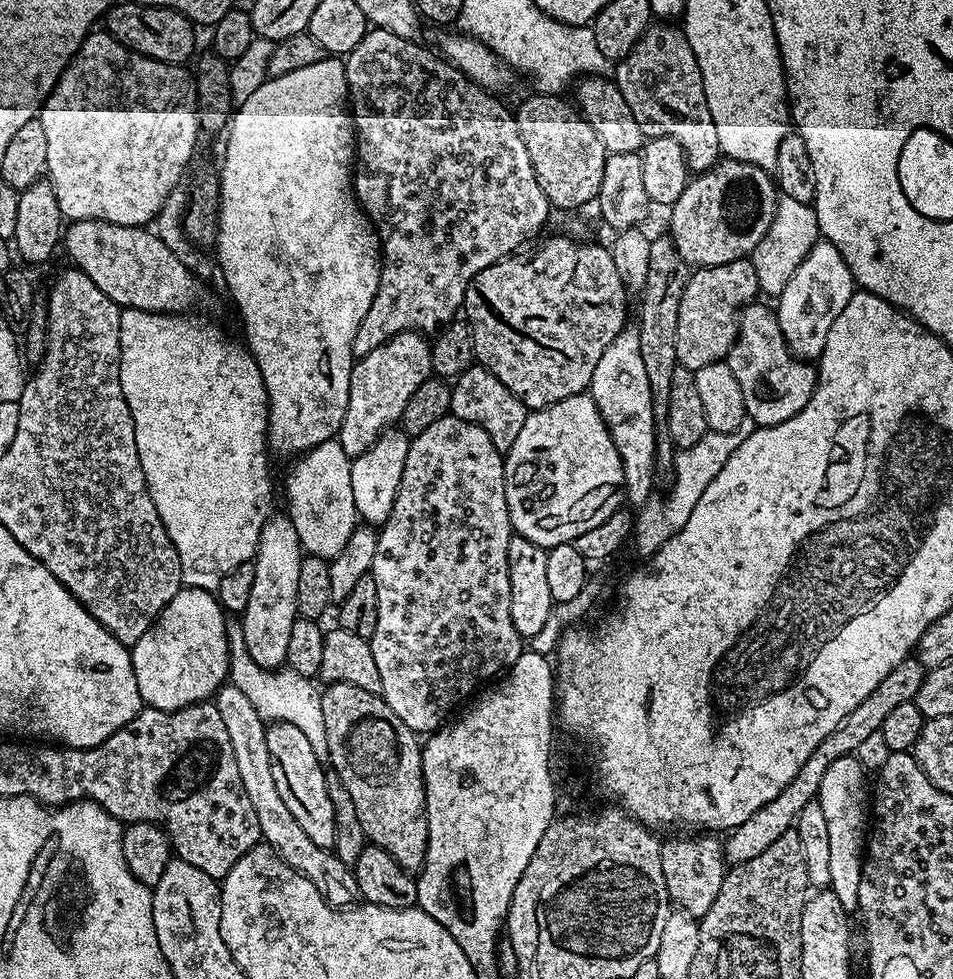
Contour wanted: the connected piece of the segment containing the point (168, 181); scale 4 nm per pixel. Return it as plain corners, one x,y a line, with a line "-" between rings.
106,30
89,32
87,40
76,51
76,57
66,66
54,90
48,95
38,117
42,131
46,133
46,178
54,186
54,194
58,197
58,210
65,221
73,220
105,220
118,226
148,226
155,221
156,215
163,208
166,198
177,191
180,179
196,152
196,138
201,133
200,114
196,111
196,85
194,76
187,67
178,64
158,62
149,56
140,56
130,51
122,42
118,42

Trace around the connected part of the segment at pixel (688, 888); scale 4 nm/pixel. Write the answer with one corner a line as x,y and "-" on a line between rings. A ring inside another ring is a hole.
688,834
677,840
665,839
660,845
662,858
662,878
666,878
666,886
671,903
677,909
694,917
701,917
714,906
714,898
718,898
718,890
722,890
726,857
723,843
712,834

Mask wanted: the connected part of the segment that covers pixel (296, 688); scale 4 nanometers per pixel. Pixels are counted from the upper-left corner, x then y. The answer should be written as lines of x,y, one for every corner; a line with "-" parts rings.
235,622
229,623
228,626
228,666
230,684
238,687
247,698
250,698
251,705
258,710
258,714
265,722
298,726
298,730
306,734
317,758
321,762
327,761
326,722
322,722
320,692
312,685
315,683
309,677
298,674
298,670
287,666
281,666
275,670
258,666
258,662
254,662
254,658
250,658
246,650
243,627

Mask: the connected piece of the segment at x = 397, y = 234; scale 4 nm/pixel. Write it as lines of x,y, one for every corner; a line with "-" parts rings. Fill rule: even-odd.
373,27
373,28
372,28
372,29
371,29
371,30
369,30
369,32
367,32
367,34
365,34
365,35
364,35
364,40
363,40
363,41
362,41
362,43
361,43
361,44
359,44
359,46
357,46
357,47
356,47
356,48
355,48
355,50
353,50
353,51
352,51
352,52
349,52
349,53
347,53
347,56
346,56
346,59
345,59
345,60
344,60
344,73
345,73
345,74
346,74
346,78
347,78
347,79
348,79
348,99
349,99
349,101
350,101
350,111
351,111
351,113
352,113
352,122
353,122
353,125
354,125
354,131
355,131
355,133
356,133
356,158
355,158
355,161
354,161
354,191
355,191
355,194
356,194
356,198
357,198
357,200
359,200
359,201
360,201
360,207
361,207
361,208
363,208
363,209
364,209
364,213
366,213
366,215
368,215
368,219
369,219
369,220
371,220
371,221
372,221
372,227
373,227
373,228
375,228
375,230
376,230
376,235
377,235
377,236
379,236
379,238
380,238
380,251
381,251
381,253
382,253
382,263
381,263
381,265
380,265
380,281
379,281
379,282
378,282
378,290
377,290
377,291
376,291
376,293
375,293
375,294
374,294
374,302
370,302
370,310
366,310
366,318
362,318
362,322
361,322
361,323
360,323
360,325
359,325
359,326
358,326
358,334
354,334
354,346
353,346
353,347
352,347
352,354
353,354
353,357
356,357
356,358
359,358
359,357
361,357
361,356
365,356
365,355
366,355
366,354
370,354
370,350
378,350
378,346
382,346
382,342
386,342
386,341
387,341
387,340
389,340
389,339
390,339
390,338
394,338
394,337
395,337
395,336
397,336
397,335
398,335
398,334
402,334
402,333
403,333
403,332
419,332
419,333
421,333
421,334
435,334
435,333
437,333
437,332
439,332
439,331
440,331
440,329
441,329
441,328
443,328
443,327
444,327
444,325
446,325
446,324
451,324
451,323
452,323
452,321
453,321
453,320
455,320
455,319
457,319
457,317
459,317
459,316
460,316
460,315
461,315
461,312
462,312
462,309
463,309
463,306
464,306
464,295
465,295
465,294
466,294
466,290
467,290
467,289
468,289
468,284
469,284
469,282
470,282
470,281
472,281
472,279
473,279
473,278
474,278
474,274
478,274
478,273
479,273
479,272
481,272
481,271
482,271
482,270
486,270
486,266
490,266
490,265
491,265
491,264
497,264
497,262
499,262
499,260
503,260
503,259
504,259
504,257
506,257
506,256
511,256
511,255
513,255
513,253
515,253
515,252
516,252
516,251
517,251
517,250
520,250
520,249
523,249
523,248
520,248
520,247
522,247
522,246
523,246
523,244
524,244
524,243
526,243
526,242
527,242
527,240
528,240
528,239
530,239
530,238
531,238
531,236
536,236
536,235
538,235
538,234
539,234
539,232
540,232
540,227
542,227
542,226
543,226
543,224
544,224
544,223
546,223
546,222
547,222
547,220
548,220
548,212
549,212
549,213
550,213
550,205
549,205
549,203
548,203
548,199
547,199
547,198
546,198
546,194
542,194
542,186
538,186
538,178
537,178
537,177
536,177
536,175
535,175
535,174
534,174
534,166
530,166
530,154
526,154
526,142
522,142
522,134
518,134
518,122
517,122
517,121
516,121
516,117
515,117
515,115
514,115
514,112
513,112
513,109
512,109
512,108
511,108
511,107
509,107
509,108
507,108
507,106
506,106
506,105
504,105
504,104
503,104
503,102
502,102
502,101
500,101
500,100
499,100
499,98
498,98
498,97
496,97
496,96
499,96
499,95
496,95
496,94
493,94
493,93
492,93
492,92
491,92
491,91
489,91
489,89
487,89
487,88
481,88
481,87
480,87
480,85
478,85
478,84
475,84
475,82
474,82
474,81
473,81
473,80
469,80
469,79
468,79
468,77
467,77
467,76
465,76
465,75
464,75
464,73
462,73
462,72
459,72
459,70
458,70
458,69
456,69
456,68
455,68
455,67
454,67
454,66
453,66
453,65
452,65
452,64
449,64
449,63
448,63
448,61
447,61
447,60
445,60
445,59
444,59
444,57
443,57
443,55
440,55
440,54
437,54
437,53
436,53
436,52
435,52
435,51
433,51
433,52
434,52
434,53
432,53
432,52
431,52
431,50
430,50
430,49
428,49
428,48
423,48
423,46
422,46
422,45
420,45
420,42
417,42
417,41
416,41
416,40
407,40
407,39
406,39
406,38
400,38
400,37
398,37
398,36
397,36
397,34
392,34
392,33
388,33
388,32
387,32
387,31
386,31
386,30
384,30
384,29
380,29
380,28
375,28
375,27

